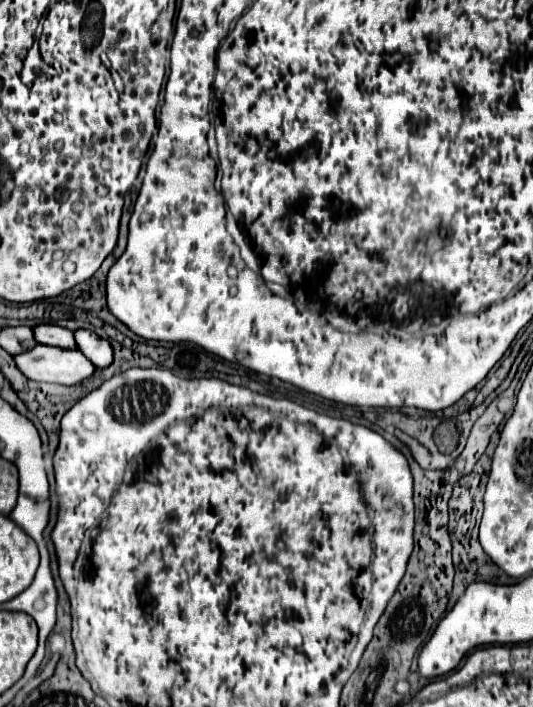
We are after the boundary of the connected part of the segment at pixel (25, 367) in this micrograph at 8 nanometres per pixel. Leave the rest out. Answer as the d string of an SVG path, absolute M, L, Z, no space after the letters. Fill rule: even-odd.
M36 345L34 349L14 357L20 373L38 383L78 385L94 373L94 365L76 349L56 349Z

